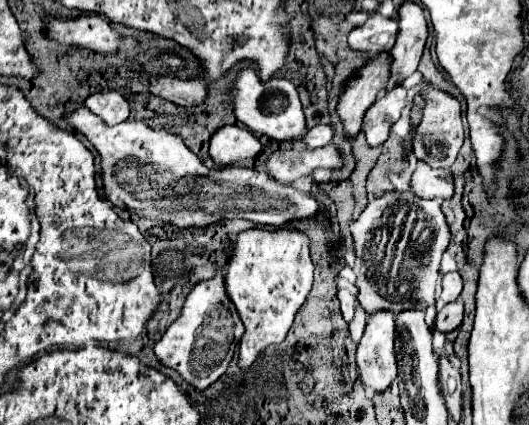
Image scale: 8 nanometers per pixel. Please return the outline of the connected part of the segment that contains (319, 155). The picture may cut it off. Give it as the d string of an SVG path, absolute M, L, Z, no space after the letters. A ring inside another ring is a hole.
M327 144L315 150L275 150L271 152L265 162L263 170L273 176L279 184L295 182L301 176L309 176L315 168L339 168L341 156L335 144Z

